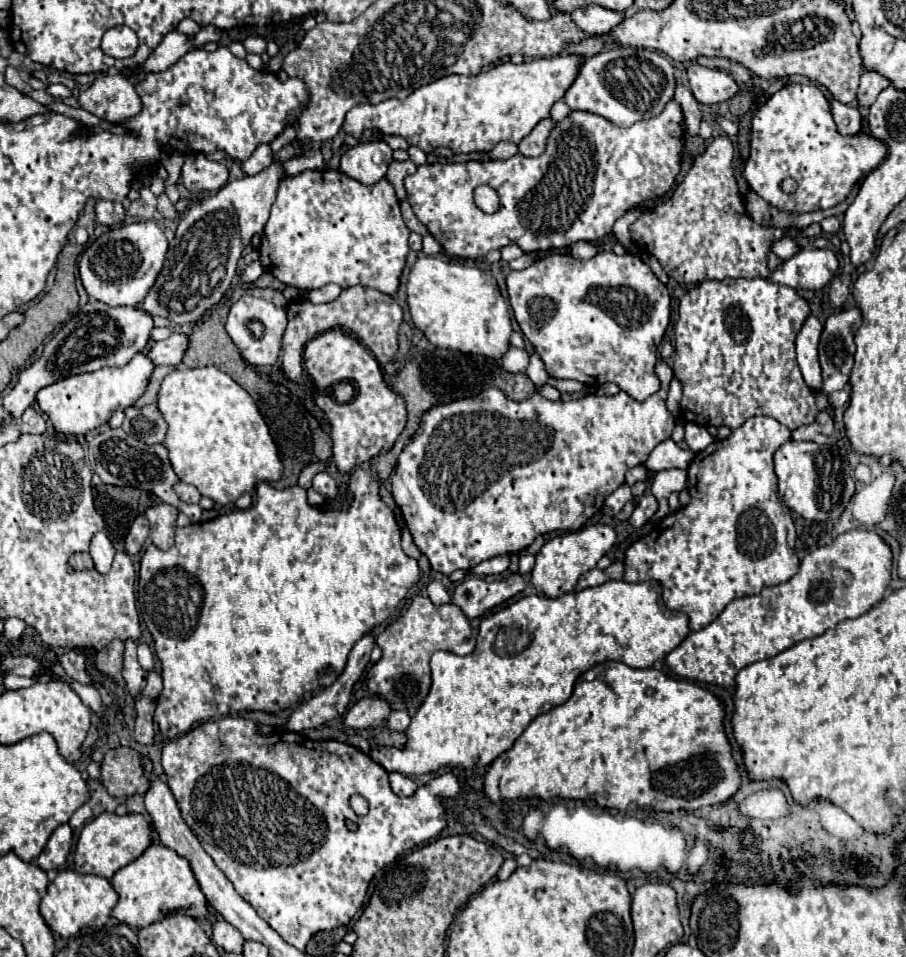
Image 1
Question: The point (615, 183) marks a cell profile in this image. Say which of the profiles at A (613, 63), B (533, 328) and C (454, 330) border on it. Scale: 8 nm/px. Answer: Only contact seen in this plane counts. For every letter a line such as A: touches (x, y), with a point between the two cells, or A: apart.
A: touches (620, 125)
B: touches (552, 250)
C: touches (456, 259)

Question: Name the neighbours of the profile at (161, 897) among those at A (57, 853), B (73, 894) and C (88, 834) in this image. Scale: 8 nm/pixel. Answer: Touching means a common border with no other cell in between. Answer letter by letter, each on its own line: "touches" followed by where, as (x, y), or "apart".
A: apart
B: touches (117, 895)
C: touches (130, 861)

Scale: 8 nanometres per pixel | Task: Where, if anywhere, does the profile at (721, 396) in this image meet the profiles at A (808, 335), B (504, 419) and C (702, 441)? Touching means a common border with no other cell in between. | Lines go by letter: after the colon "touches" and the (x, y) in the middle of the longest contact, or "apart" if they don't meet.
A: touches (796, 355)
B: touches (671, 369)
C: touches (696, 423)

